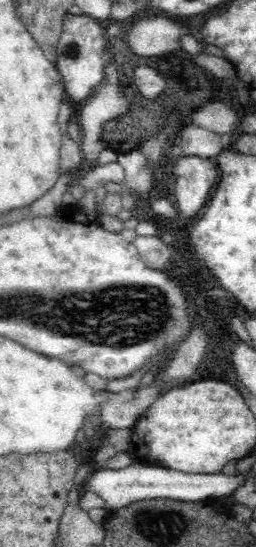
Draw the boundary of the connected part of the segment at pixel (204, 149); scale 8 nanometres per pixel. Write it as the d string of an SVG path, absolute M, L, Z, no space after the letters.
M187 125L177 132L176 142L181 146L184 156L199 156L213 159L223 152L221 135L206 128Z

